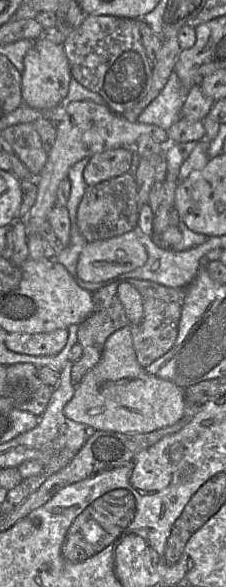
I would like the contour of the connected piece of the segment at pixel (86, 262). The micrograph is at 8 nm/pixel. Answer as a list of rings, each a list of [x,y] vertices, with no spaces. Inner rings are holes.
[[[133,229],[107,240],[88,242],[76,270],[81,280],[98,283],[140,268],[147,260],[146,248]]]

